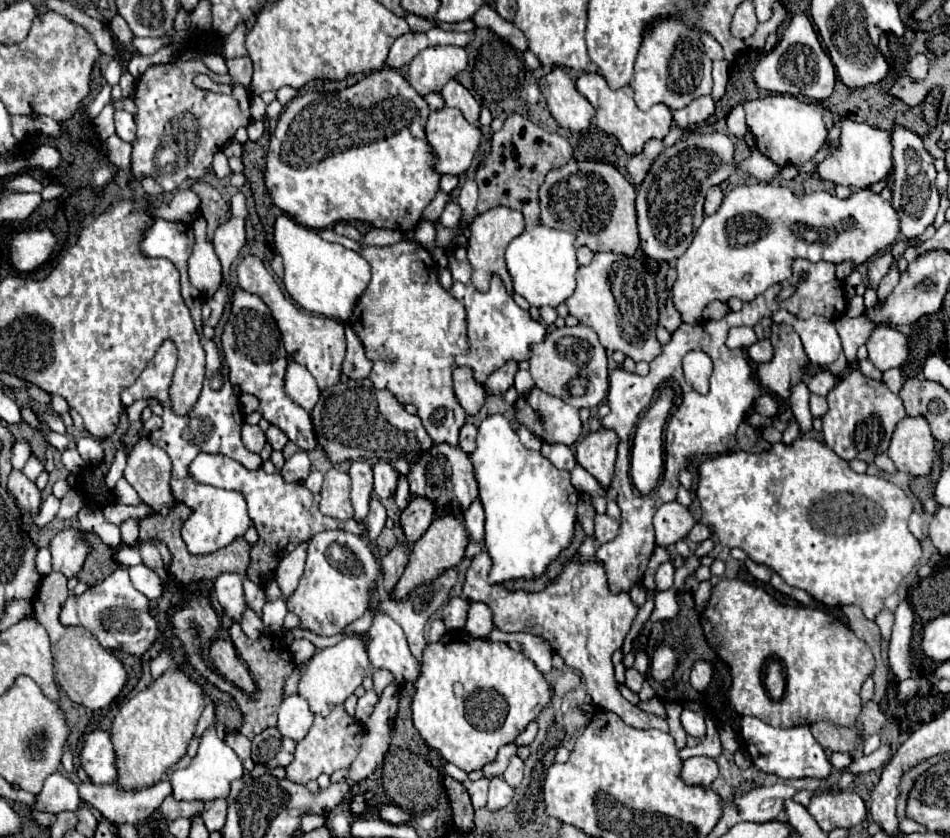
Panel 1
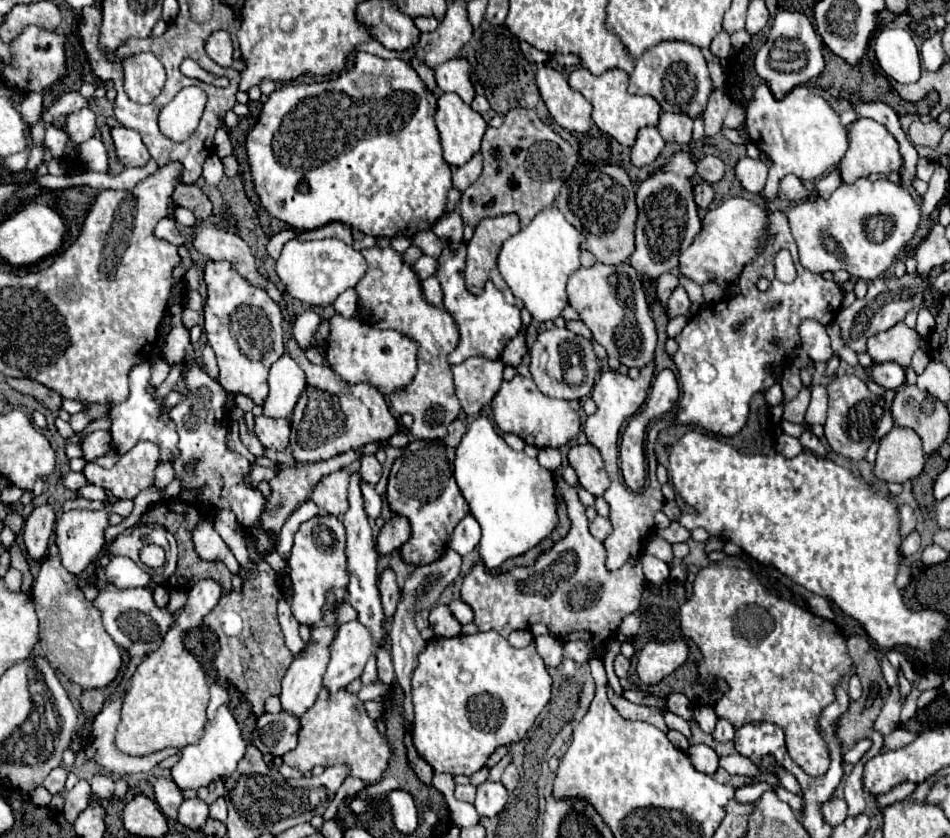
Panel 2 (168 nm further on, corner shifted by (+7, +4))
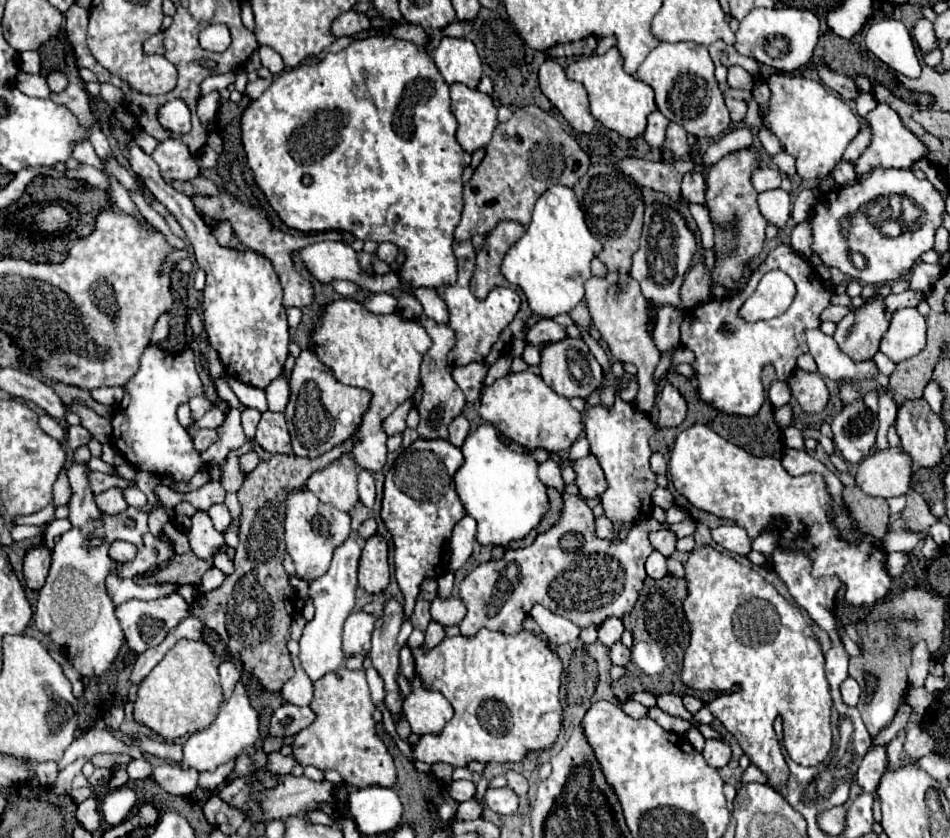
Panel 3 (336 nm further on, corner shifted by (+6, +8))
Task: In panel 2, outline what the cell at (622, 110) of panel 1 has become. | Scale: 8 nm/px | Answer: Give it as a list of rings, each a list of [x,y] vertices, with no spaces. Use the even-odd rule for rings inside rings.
[[[575,68],[569,76],[569,86],[579,90],[593,104],[593,120],[599,130],[613,136],[623,146],[633,146],[635,136],[645,126],[659,124],[661,106],[651,96],[631,96],[627,92],[627,72],[623,70],[607,70],[601,76],[593,76],[587,68]]]

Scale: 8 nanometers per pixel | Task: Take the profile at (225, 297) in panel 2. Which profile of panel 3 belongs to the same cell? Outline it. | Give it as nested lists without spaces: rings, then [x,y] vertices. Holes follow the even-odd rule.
[[[136,142],[130,144],[130,166],[142,184],[162,202],[168,212],[178,220],[186,232],[188,242],[194,248],[200,268],[206,272],[206,286],[202,290],[202,316],[204,328],[208,332],[210,346],[220,354],[224,370],[228,376],[252,384],[256,388],[266,388],[284,370],[288,358],[288,324],[286,310],[282,306],[282,286],[272,262],[252,250],[238,252],[234,248],[218,246],[212,230],[196,214],[192,200],[186,194],[174,190],[160,174],[160,168]]]

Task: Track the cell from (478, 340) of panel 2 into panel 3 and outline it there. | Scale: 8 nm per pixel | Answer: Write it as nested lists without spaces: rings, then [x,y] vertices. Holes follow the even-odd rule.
[[[466,240],[454,244],[454,254],[458,260],[458,282],[454,286],[442,286],[436,292],[446,302],[450,312],[448,326],[456,332],[456,346],[452,348],[448,362],[450,366],[466,366],[468,362],[482,362],[490,354],[500,332],[514,320],[516,312],[520,310],[520,296],[510,288],[494,288],[486,300],[474,298],[470,292],[470,276],[476,266],[476,252],[472,248],[472,242]]]

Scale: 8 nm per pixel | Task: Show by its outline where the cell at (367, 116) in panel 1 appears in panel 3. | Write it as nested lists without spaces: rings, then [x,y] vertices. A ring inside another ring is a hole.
[[[374,36],[366,40],[352,42],[338,54],[326,54],[326,58],[318,64],[304,64],[292,70],[286,70],[282,76],[276,76],[272,84],[262,92],[258,100],[252,100],[250,106],[242,114],[242,144],[246,150],[246,158],[250,158],[250,168],[262,192],[266,194],[268,202],[282,218],[282,222],[300,232],[324,232],[324,230],[338,230],[350,232],[360,240],[374,240],[374,242],[392,242],[406,254],[406,262],[402,266],[400,280],[406,282],[410,288],[438,288],[438,286],[452,286],[456,284],[456,258],[452,252],[454,244],[454,228],[460,222],[464,200],[462,200],[462,146],[456,142],[458,122],[450,108],[450,94],[448,84],[444,82],[442,74],[438,72],[436,64],[428,56],[428,52],[412,42],[396,40],[392,36]],[[400,108],[412,110],[412,124],[400,124]],[[302,176],[312,176],[312,184],[304,186]]]

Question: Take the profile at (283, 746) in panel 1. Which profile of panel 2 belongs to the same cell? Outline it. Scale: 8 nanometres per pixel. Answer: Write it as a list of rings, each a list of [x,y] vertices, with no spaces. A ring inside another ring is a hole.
[[[287,712],[263,714],[253,730],[253,746],[263,754],[283,756],[297,746],[299,720]]]

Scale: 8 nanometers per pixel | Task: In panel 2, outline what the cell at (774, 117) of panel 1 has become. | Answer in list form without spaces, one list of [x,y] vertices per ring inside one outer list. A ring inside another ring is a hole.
[[[761,84],[747,106],[745,130],[749,140],[757,144],[757,148],[771,160],[769,178],[761,192],[765,198],[777,196],[779,180],[785,174],[795,174],[801,180],[815,180],[821,174],[833,170],[847,150],[845,126],[841,126],[839,116],[833,112],[827,100],[813,94],[809,86],[797,86],[785,98],[777,100],[773,98],[771,90]]]

